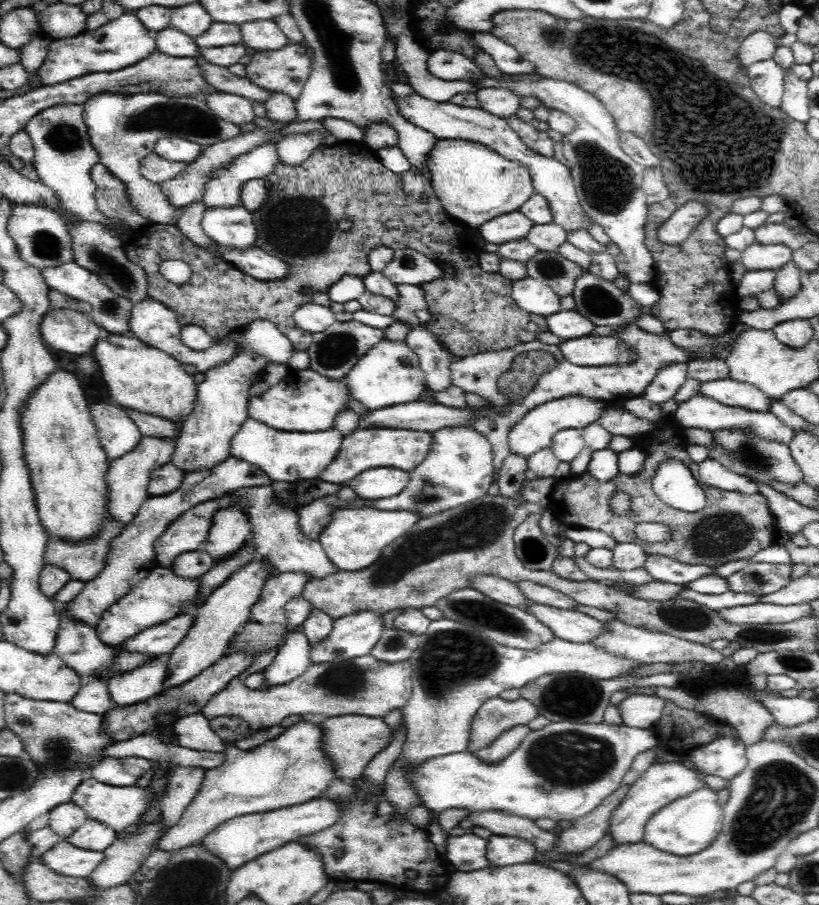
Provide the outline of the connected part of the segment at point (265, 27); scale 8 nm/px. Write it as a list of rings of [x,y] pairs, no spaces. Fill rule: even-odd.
[[[256,21],[239,26],[244,46],[256,52],[281,50],[289,44],[288,38],[275,21]]]

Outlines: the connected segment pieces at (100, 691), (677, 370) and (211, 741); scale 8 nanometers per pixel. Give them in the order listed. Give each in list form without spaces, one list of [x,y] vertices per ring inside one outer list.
[[[100,680],[85,682],[72,698],[71,705],[78,710],[102,716],[117,706],[110,696],[107,681]]]
[[[686,362],[662,364],[653,382],[646,386],[642,396],[654,404],[671,404],[673,396],[687,380]]]
[[[200,713],[184,716],[174,726],[179,746],[199,752],[226,754],[227,746],[210,727],[210,722]]]

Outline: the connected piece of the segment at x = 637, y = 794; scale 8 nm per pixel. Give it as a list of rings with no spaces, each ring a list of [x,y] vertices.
[[[679,762],[653,763],[646,768],[646,772],[631,785],[628,796],[616,807],[610,817],[609,835],[616,844],[626,844],[626,842],[640,842],[643,840],[642,833],[645,824],[650,817],[663,806],[675,802],[678,798],[690,796],[702,788],[708,788],[703,777],[704,772],[694,768],[687,768]]]

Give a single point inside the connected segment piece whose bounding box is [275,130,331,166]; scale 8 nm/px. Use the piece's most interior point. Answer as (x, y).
(295, 148)

